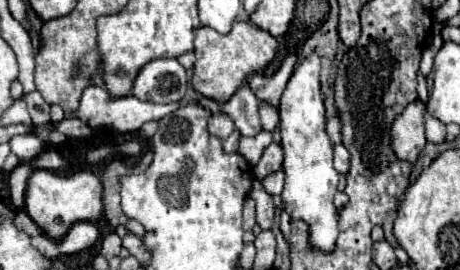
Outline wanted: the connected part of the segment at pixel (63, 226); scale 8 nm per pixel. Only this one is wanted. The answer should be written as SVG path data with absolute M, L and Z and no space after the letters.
M38 169L28 179L26 213L50 239L60 241L76 221L96 221L102 215L102 183L92 171L58 175Z

